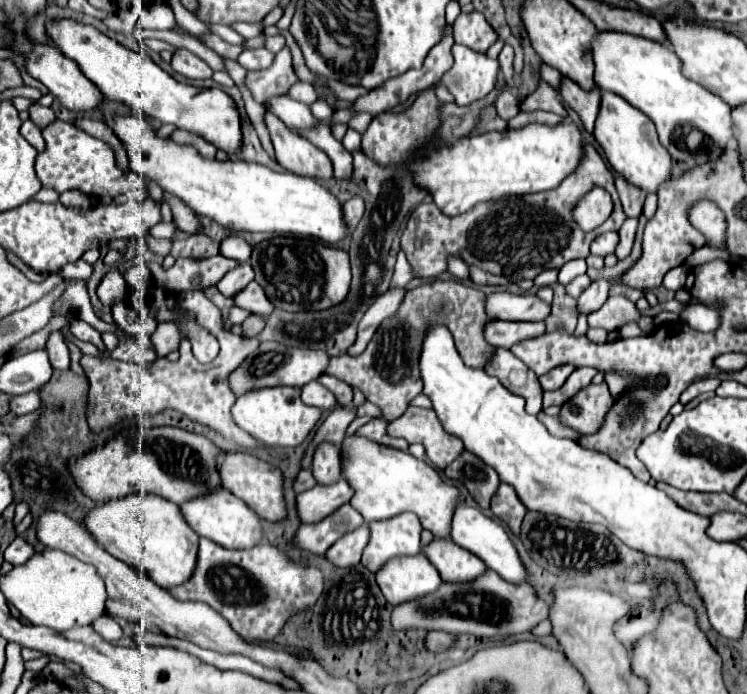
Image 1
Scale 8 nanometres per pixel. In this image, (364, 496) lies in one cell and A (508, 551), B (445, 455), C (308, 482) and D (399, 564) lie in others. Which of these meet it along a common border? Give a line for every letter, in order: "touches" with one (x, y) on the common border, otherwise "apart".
A: touches (451, 520)
B: touches (432, 465)
C: apart
D: apart

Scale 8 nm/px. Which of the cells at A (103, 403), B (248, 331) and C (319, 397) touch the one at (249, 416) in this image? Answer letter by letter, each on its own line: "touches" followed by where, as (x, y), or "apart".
A: touches (239, 426)
B: apart
C: touches (306, 403)

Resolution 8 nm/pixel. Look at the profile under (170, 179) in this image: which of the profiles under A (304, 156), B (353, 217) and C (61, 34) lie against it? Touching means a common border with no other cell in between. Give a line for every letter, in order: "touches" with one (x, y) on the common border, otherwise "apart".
A: touches (300, 175)
B: touches (343, 219)
C: touches (141, 114)

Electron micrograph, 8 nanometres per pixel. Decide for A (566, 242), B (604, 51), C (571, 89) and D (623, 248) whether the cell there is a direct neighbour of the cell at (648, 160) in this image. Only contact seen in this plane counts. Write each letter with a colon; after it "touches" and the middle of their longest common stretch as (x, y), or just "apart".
A: touches (608, 165)
B: touches (647, 117)
C: touches (597, 112)
D: apart

